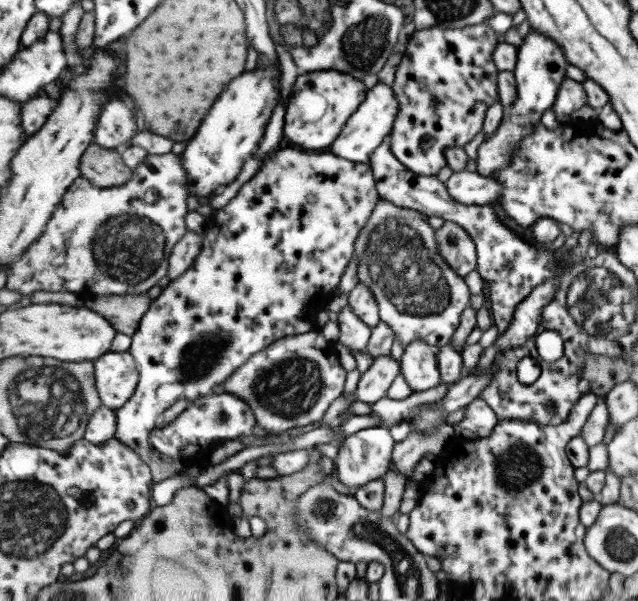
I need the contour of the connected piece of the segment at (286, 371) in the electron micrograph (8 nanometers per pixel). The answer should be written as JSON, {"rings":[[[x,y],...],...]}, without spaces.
{"rings":[[[320,331],[288,336],[271,343],[262,353],[256,353],[246,361],[246,365],[236,369],[234,375],[224,383],[224,392],[242,398],[253,410],[257,426],[268,432],[281,434],[288,429],[309,426],[324,419],[333,402],[345,394],[346,369],[342,369],[338,357],[340,351],[336,349],[336,342],[328,341]]]}

